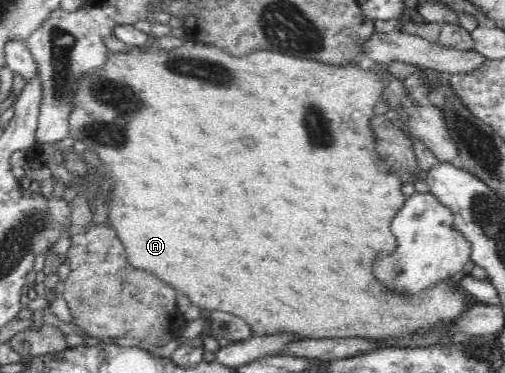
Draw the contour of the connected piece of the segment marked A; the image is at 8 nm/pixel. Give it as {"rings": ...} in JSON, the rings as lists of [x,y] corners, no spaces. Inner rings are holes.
{"rings":[[[197,40],[184,41],[181,46],[171,49],[128,45],[126,52],[109,50],[104,65],[98,71],[86,75],[80,73],[80,79],[76,79],[70,101],[72,110],[68,117],[67,137],[81,141],[84,151],[97,155],[99,169],[102,169],[102,165],[110,167],[110,175],[114,175],[114,187],[110,187],[106,199],[106,224],[116,230],[128,253],[127,260],[138,269],[146,269],[156,277],[164,277],[160,281],[172,285],[176,291],[189,297],[198,308],[211,312],[223,311],[240,317],[250,325],[253,334],[260,336],[286,332],[300,338],[370,337],[378,344],[388,344],[394,348],[427,347],[430,344],[456,341],[456,338],[451,337],[415,335],[415,332],[420,332],[424,336],[431,328],[456,320],[474,303],[472,297],[455,287],[455,279],[437,283],[436,287],[432,286],[432,289],[426,291],[424,297],[408,299],[386,291],[372,275],[372,259],[380,257],[380,253],[392,253],[396,249],[396,239],[391,230],[392,217],[402,209],[407,199],[400,190],[402,180],[390,173],[388,165],[374,152],[374,132],[368,126],[370,117],[374,115],[374,105],[384,87],[386,82],[376,74],[376,70],[364,70],[356,64],[334,66],[266,50],[252,51],[240,59],[232,57],[219,47]],[[242,137],[256,139],[256,147],[246,149],[240,143]]]}

